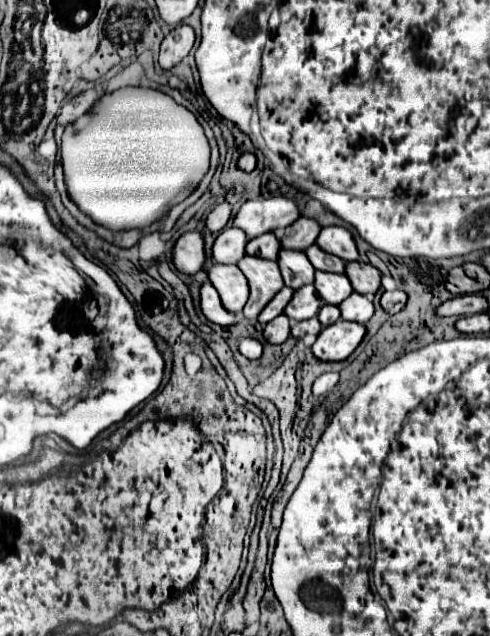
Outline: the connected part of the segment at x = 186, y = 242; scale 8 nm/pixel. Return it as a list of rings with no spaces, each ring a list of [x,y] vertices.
[[[190,231],[178,237],[172,249],[172,263],[184,275],[196,275],[204,265],[202,233]]]

